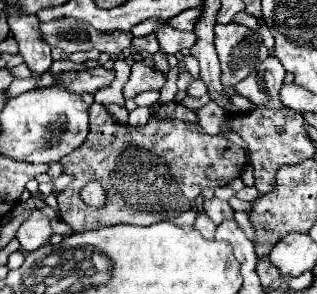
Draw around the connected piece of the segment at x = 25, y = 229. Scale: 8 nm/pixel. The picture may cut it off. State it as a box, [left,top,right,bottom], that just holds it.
[17,210,51,252]

